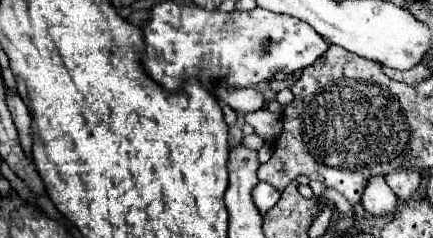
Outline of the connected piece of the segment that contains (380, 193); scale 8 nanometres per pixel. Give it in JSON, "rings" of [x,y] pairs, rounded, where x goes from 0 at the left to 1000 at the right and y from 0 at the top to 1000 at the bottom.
{"rings":[[[855,739],[836,815],[836,866],[864,908],[891,908],[915,891],[915,815],[891,773],[887,739]]]}

